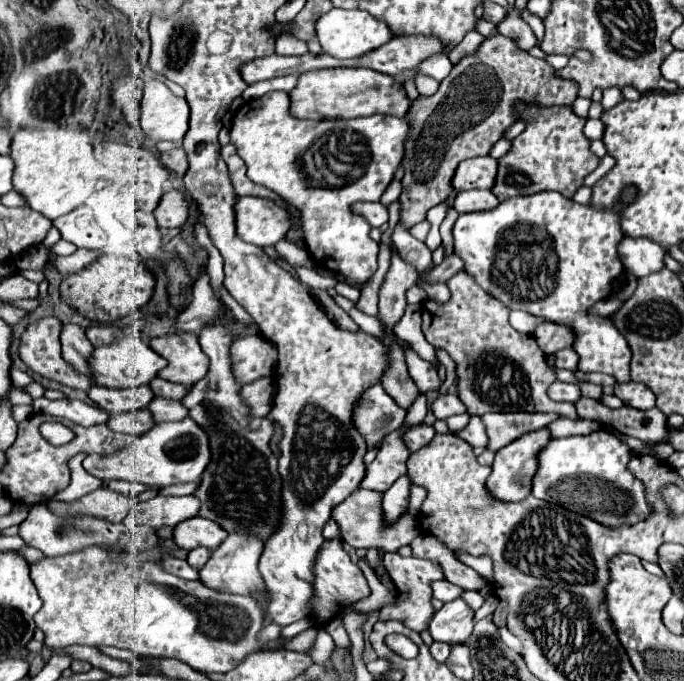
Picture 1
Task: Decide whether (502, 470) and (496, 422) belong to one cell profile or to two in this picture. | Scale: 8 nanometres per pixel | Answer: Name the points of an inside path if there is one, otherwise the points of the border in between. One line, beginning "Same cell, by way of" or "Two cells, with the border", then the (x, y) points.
Two cells, with the border (495, 452), (500, 451), (505, 445), (509, 445), (511, 441), (515, 441), (515, 439), (525, 435), (525, 433), (548, 428)

